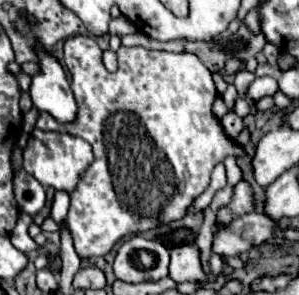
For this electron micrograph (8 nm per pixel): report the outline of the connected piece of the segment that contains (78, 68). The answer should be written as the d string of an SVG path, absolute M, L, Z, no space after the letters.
M73 36L65 40L63 62L71 74L71 90L79 106L77 118L73 124L59 124L49 114L41 112L37 120L39 130L79 136L93 148L95 160L81 176L77 188L71 192L71 208L67 214L69 232L79 258L109 254L111 248L127 234L139 234L155 228L155 218L161 224L183 218L193 200L209 188L213 168L227 156L245 156L245 150L225 134L219 118L215 118L211 112L217 88L211 72L195 54L173 54L145 50L139 46L121 46L117 72L107 72L101 56L103 50L91 36Z

